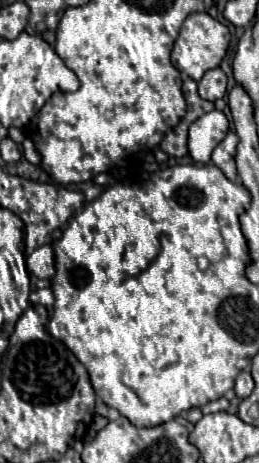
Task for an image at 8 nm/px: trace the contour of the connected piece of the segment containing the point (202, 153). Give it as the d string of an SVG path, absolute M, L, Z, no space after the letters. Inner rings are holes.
M211 110L209 114L195 120L189 128L189 154L195 162L209 164L213 148L225 138L229 120L223 112Z

